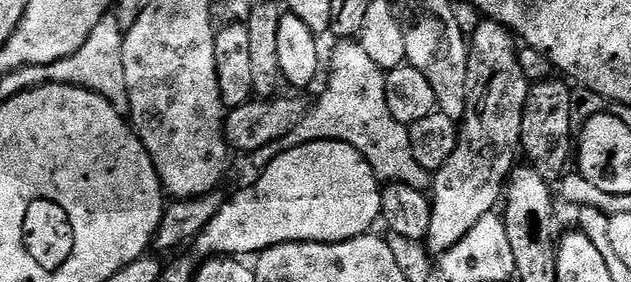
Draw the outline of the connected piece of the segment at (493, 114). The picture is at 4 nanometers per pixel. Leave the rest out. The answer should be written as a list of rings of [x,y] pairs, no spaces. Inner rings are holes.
[[[487,18],[481,21],[470,32],[468,110],[459,129],[460,141],[452,157],[434,173],[436,185],[430,191],[432,218],[426,243],[436,258],[458,246],[482,218],[497,211],[520,148],[522,114],[530,81],[520,65],[518,40],[498,21]]]

